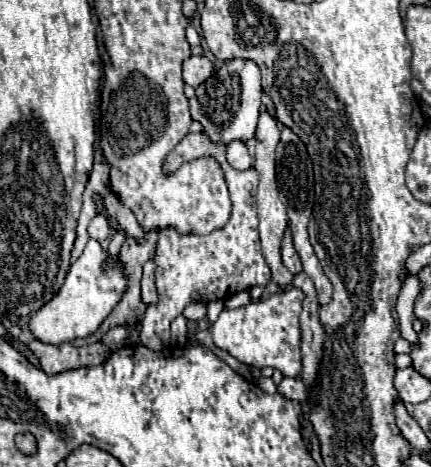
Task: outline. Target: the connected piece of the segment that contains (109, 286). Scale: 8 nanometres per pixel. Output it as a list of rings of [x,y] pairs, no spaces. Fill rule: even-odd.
[[[89,240],[83,254],[71,264],[71,270],[59,294],[31,316],[29,330],[35,338],[47,344],[61,344],[73,342],[75,338],[87,338],[119,304],[123,292],[127,290],[127,284],[129,280],[123,272],[123,264],[117,258],[111,258],[97,240]]]

